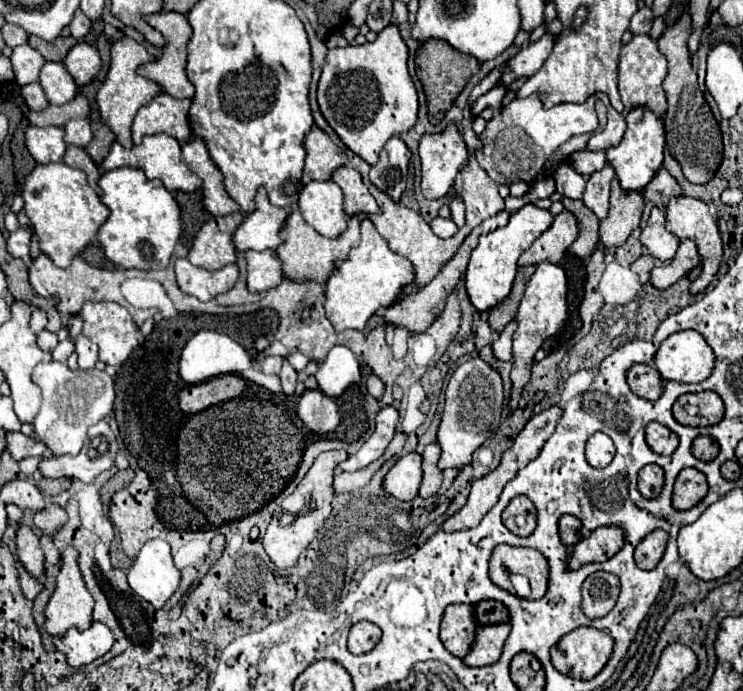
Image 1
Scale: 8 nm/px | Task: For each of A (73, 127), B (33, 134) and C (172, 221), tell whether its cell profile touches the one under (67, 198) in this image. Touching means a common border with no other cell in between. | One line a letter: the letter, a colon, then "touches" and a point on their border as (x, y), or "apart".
A: apart
B: touches (49, 163)
C: touches (107, 216)

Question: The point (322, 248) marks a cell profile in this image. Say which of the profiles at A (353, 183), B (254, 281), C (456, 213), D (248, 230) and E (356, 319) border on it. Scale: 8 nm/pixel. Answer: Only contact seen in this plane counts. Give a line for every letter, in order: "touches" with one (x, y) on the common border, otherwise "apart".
A: touches (354, 215)
B: touches (281, 262)
C: apart
D: touches (281, 228)
E: touches (348, 253)

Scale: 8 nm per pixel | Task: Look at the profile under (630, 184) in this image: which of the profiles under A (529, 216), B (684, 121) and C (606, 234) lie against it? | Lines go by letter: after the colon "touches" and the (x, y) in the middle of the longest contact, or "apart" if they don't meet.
A: apart
B: touches (664, 133)
C: touches (623, 189)

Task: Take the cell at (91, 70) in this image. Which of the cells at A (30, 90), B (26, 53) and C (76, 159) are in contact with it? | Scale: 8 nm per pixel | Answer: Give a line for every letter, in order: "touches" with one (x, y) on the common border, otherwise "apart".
A: apart
B: apart
C: apart

